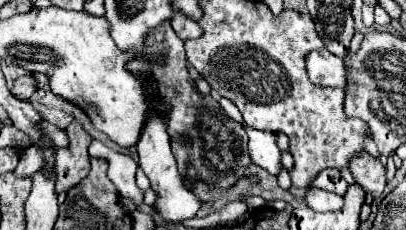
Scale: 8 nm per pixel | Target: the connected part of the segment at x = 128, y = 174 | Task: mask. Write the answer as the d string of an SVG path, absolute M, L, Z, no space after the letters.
M92 141L90 144L90 156L96 158L106 158L110 168L108 168L108 178L114 182L114 186L118 188L120 196L128 196L132 198L132 202L136 204L136 208L140 208L144 204L144 192L136 186L136 170L138 164L132 156L128 154L120 154L112 148L108 148L106 144L99 141Z

